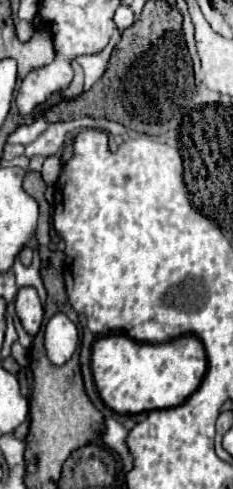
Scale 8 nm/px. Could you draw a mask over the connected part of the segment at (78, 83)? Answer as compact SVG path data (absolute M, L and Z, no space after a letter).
M73 61L71 67L73 67L73 71L75 71L75 79L73 79L73 83L63 91L63 99L67 99L67 101L71 101L71 99L75 99L75 97L79 97L79 95L83 93L83 71L81 71L81 67L79 67L77 61Z

